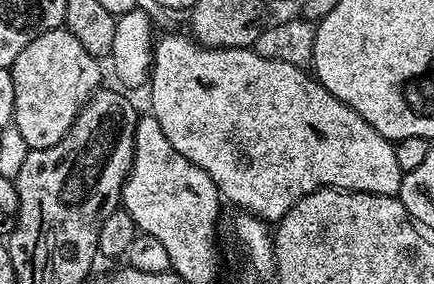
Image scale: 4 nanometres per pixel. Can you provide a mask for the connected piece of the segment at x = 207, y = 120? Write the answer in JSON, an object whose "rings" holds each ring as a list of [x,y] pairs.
{"rings":[[[167,34],[154,43],[149,114],[161,124],[165,140],[185,160],[206,172],[220,195],[239,206],[235,208],[275,224],[297,200],[314,190],[334,188],[398,195],[405,172],[397,164],[391,139],[378,134],[357,112],[333,97],[318,78],[288,62],[265,60],[251,48],[203,46],[194,37],[186,36]]]}

